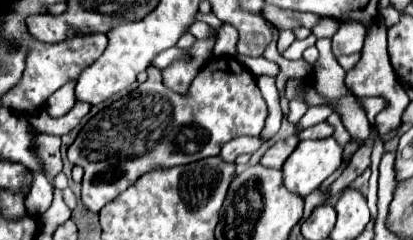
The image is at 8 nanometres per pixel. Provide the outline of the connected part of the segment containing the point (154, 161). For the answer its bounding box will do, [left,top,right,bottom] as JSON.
[67,58,267,212]

